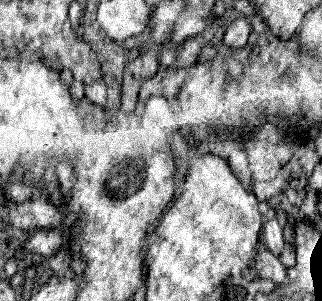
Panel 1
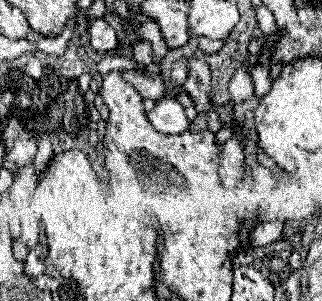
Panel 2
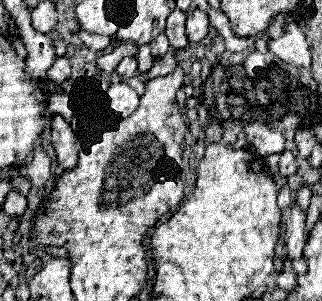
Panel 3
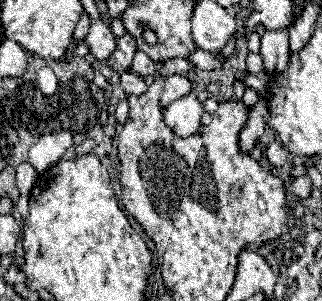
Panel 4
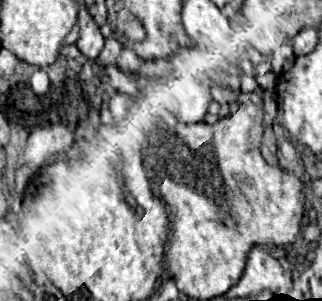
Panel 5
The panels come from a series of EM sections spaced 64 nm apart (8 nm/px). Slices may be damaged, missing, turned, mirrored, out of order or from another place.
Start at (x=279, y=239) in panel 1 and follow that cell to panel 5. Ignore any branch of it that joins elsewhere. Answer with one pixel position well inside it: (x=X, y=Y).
(x=1, y=234)

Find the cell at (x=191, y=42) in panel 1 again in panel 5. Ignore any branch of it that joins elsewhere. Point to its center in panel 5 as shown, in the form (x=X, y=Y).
(x=127, y=62)

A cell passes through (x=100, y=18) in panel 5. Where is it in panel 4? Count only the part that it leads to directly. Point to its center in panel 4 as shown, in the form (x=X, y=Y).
(x=116, y=8)

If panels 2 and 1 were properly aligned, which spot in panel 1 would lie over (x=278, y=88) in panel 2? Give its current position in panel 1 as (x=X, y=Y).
(x=61, y=88)

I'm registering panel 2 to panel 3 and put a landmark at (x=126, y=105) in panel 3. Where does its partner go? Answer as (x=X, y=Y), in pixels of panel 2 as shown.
(x=163, y=120)

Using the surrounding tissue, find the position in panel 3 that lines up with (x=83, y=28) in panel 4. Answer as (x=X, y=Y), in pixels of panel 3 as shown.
(x=216, y=6)

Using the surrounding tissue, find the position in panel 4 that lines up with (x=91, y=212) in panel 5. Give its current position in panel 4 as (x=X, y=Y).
(x=89, y=219)

